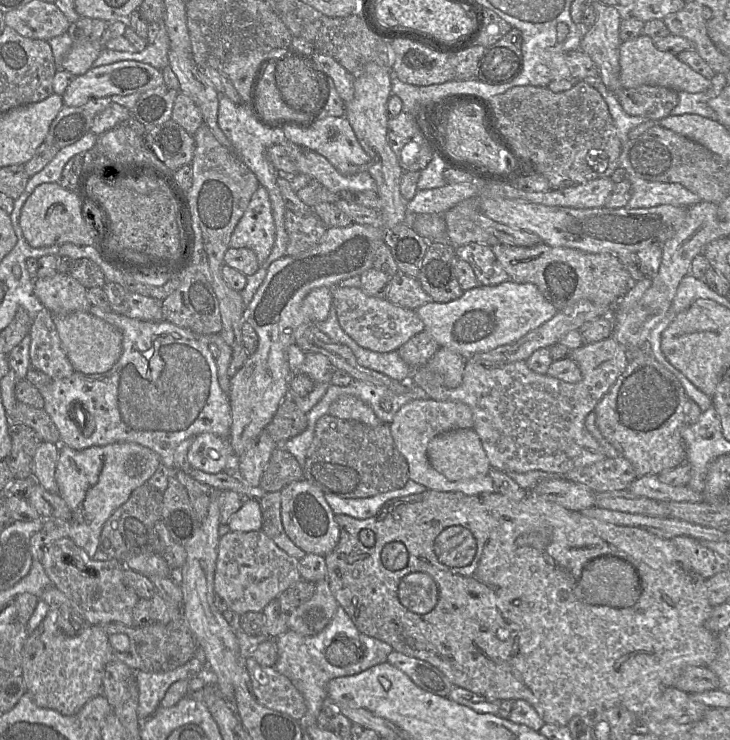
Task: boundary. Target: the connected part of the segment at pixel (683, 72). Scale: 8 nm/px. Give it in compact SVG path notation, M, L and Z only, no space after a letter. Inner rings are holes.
M644 34L633 40L621 43L619 62L621 85L624 88L655 85L670 88L677 92L698 93L707 90L711 85L711 80L694 71L689 65L681 62L677 55L658 50L654 45L654 40Z

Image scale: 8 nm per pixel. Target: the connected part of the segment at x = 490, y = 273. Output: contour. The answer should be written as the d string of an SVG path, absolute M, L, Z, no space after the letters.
M476 242L456 247L456 255L472 267L484 286L495 286L509 280L491 247Z

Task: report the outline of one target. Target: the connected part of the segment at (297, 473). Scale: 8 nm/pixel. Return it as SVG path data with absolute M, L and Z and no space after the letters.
M283 446L272 452L260 478L259 486L266 492L280 492L292 482L303 479L303 471L297 459Z

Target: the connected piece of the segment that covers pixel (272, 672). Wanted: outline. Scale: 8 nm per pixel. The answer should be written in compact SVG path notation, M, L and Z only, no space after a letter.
M247 657L244 665L260 705L285 713L297 721L304 717L307 711L305 700L287 677L274 667L258 664L252 657Z

